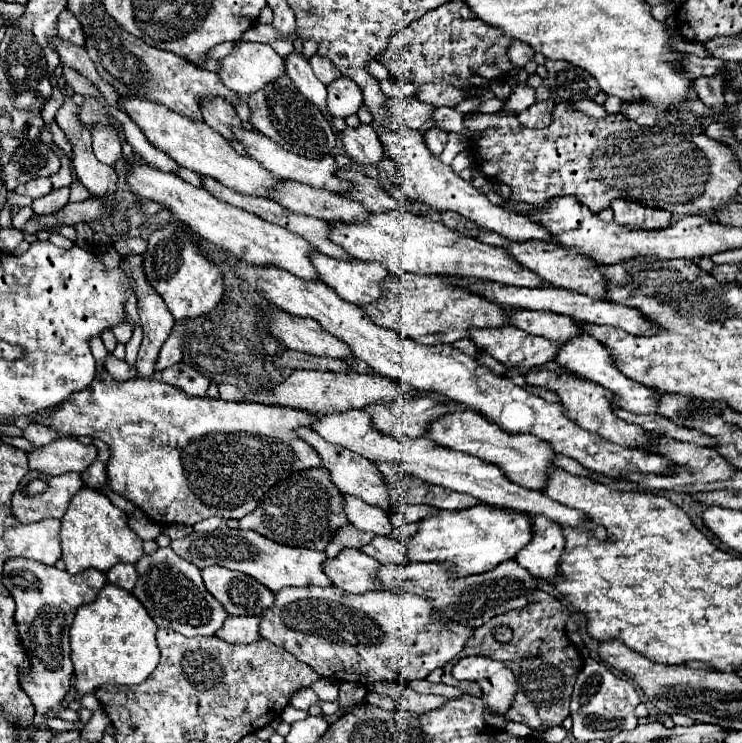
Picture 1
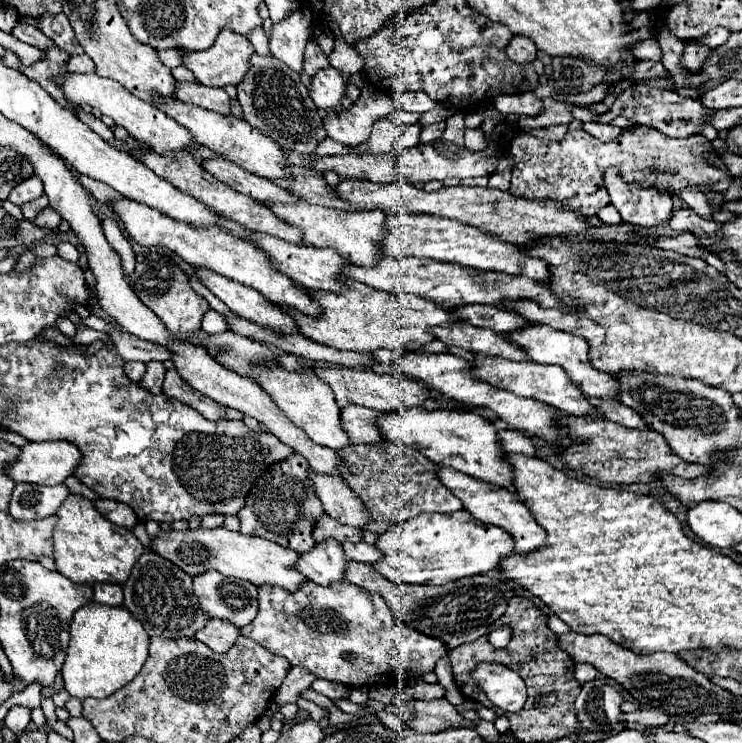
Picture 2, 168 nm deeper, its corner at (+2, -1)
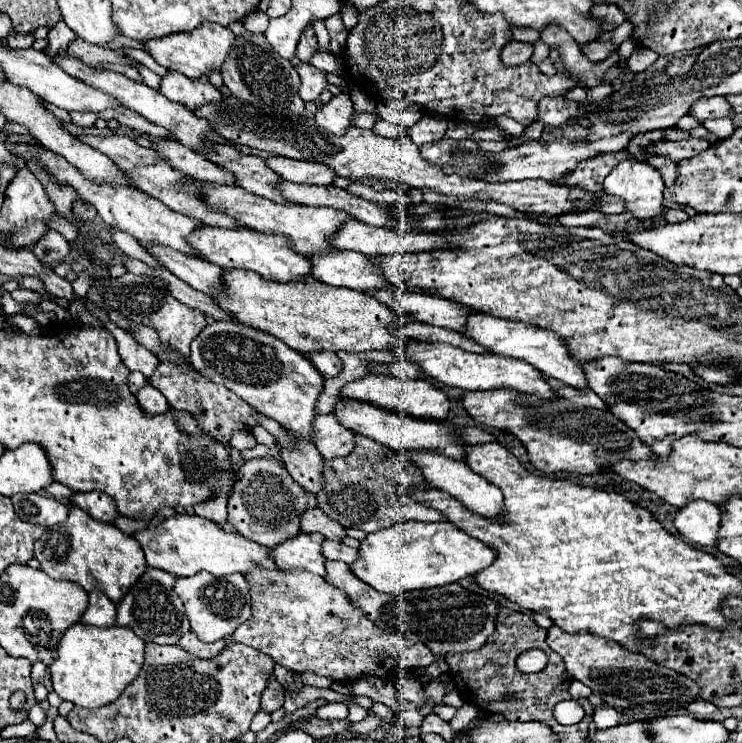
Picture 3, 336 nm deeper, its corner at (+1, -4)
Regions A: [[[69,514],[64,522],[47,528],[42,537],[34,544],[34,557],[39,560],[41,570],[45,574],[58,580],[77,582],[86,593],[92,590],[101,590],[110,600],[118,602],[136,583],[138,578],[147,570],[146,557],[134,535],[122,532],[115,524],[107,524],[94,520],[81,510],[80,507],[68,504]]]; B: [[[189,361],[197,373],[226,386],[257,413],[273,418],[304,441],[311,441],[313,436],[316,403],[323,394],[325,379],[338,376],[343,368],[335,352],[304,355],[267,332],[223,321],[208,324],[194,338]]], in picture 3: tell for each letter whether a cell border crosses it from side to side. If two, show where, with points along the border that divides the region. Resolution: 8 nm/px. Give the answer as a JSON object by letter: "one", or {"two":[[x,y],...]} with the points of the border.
{"A":"one","B":{"two":[[307,355],[306,358],[325,378]]}}

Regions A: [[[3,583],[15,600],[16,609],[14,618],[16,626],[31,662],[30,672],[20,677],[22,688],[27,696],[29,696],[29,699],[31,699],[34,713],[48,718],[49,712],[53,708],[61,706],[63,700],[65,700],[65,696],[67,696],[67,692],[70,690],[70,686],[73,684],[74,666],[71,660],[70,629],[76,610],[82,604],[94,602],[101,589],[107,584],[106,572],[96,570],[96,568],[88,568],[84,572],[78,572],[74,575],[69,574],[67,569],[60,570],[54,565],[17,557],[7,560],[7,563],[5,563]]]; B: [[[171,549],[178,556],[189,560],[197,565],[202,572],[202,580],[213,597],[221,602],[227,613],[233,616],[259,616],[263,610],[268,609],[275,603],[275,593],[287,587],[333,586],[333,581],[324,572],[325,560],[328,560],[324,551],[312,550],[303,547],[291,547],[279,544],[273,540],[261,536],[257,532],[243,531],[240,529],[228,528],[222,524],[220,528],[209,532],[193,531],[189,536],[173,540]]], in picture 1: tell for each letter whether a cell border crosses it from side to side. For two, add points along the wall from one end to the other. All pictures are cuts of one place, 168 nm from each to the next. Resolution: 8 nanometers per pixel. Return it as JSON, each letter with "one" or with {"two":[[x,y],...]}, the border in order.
{"A":"one","B":{"two":[[201,569],[216,563],[243,571],[274,593]]}}

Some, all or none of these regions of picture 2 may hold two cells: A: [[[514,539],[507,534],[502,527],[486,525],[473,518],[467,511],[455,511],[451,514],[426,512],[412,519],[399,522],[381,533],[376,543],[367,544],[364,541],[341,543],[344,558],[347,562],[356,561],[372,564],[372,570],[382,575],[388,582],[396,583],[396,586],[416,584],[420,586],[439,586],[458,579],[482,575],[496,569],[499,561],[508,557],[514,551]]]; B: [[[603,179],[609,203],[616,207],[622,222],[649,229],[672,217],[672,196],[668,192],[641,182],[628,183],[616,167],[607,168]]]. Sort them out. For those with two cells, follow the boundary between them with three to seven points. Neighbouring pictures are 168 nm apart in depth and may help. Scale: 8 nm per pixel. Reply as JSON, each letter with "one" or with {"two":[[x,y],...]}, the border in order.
{"A":{"two":[[374,543],[374,546],[382,556],[372,564]]},"B":"one"}

